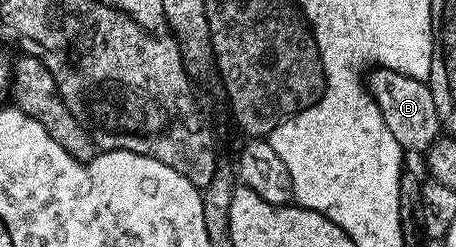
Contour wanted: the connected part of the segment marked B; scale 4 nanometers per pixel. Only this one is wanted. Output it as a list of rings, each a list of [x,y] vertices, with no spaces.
[[[378,66],[369,73],[368,91],[378,104],[388,130],[392,130],[392,138],[396,138],[403,150],[410,151],[411,148],[412,151],[422,154],[439,139],[436,102],[432,102],[430,85],[426,80],[417,80],[414,76],[405,76],[391,68]]]

